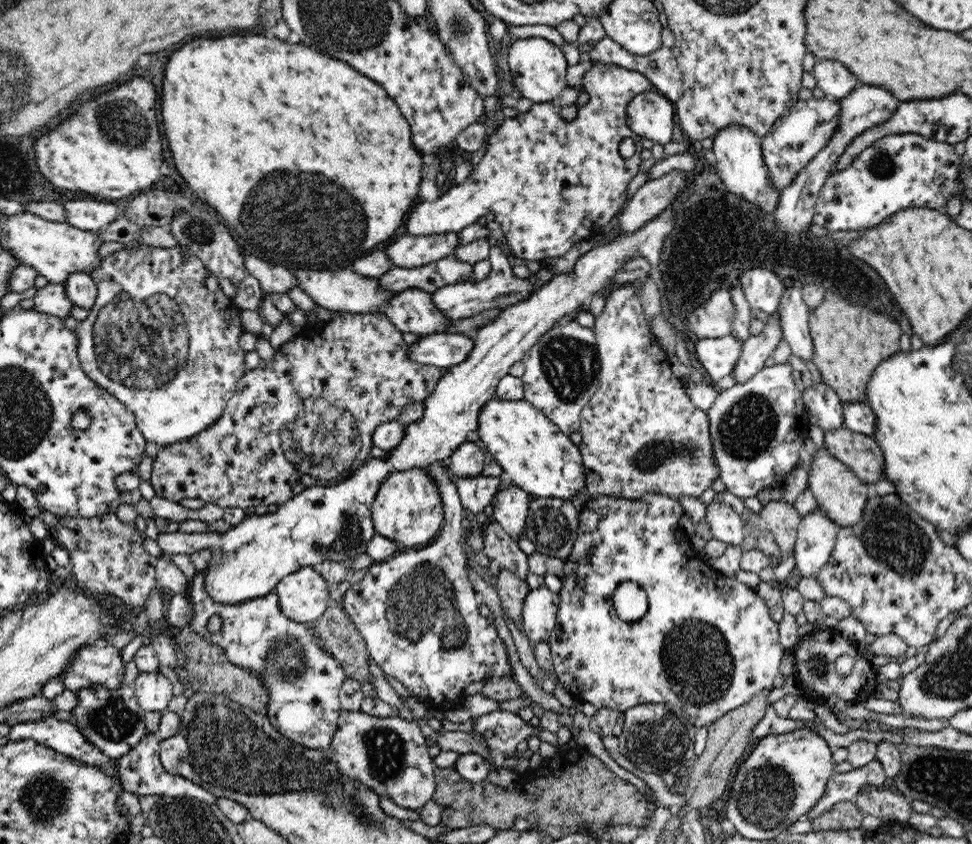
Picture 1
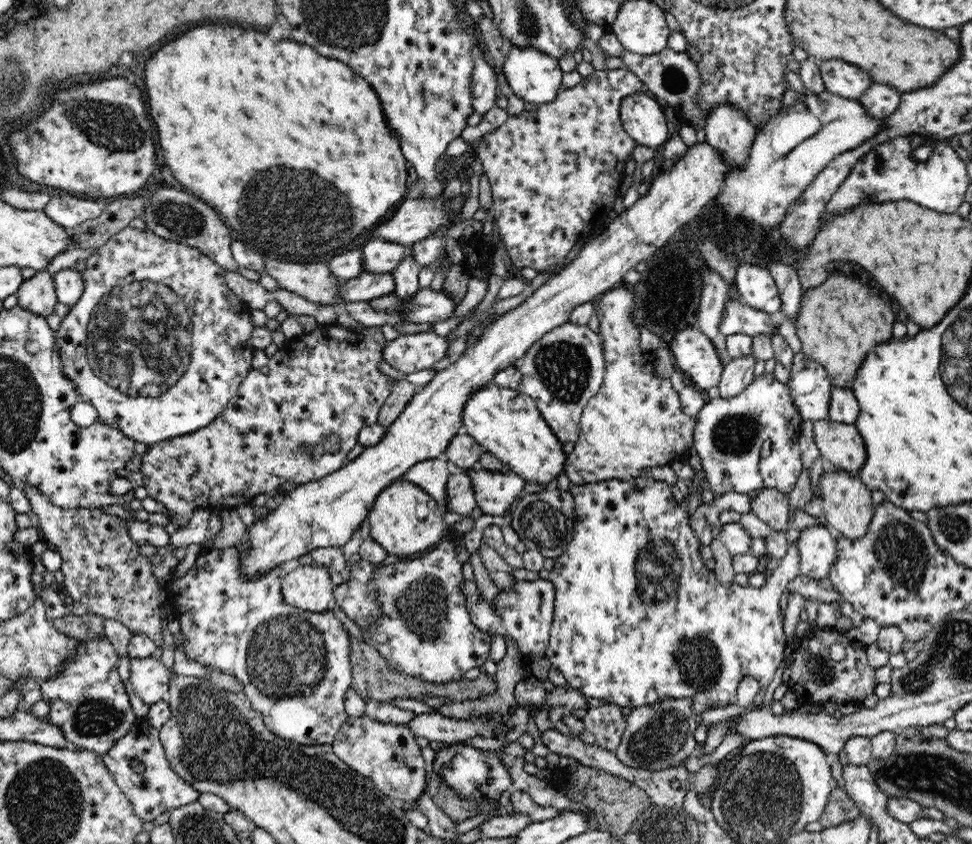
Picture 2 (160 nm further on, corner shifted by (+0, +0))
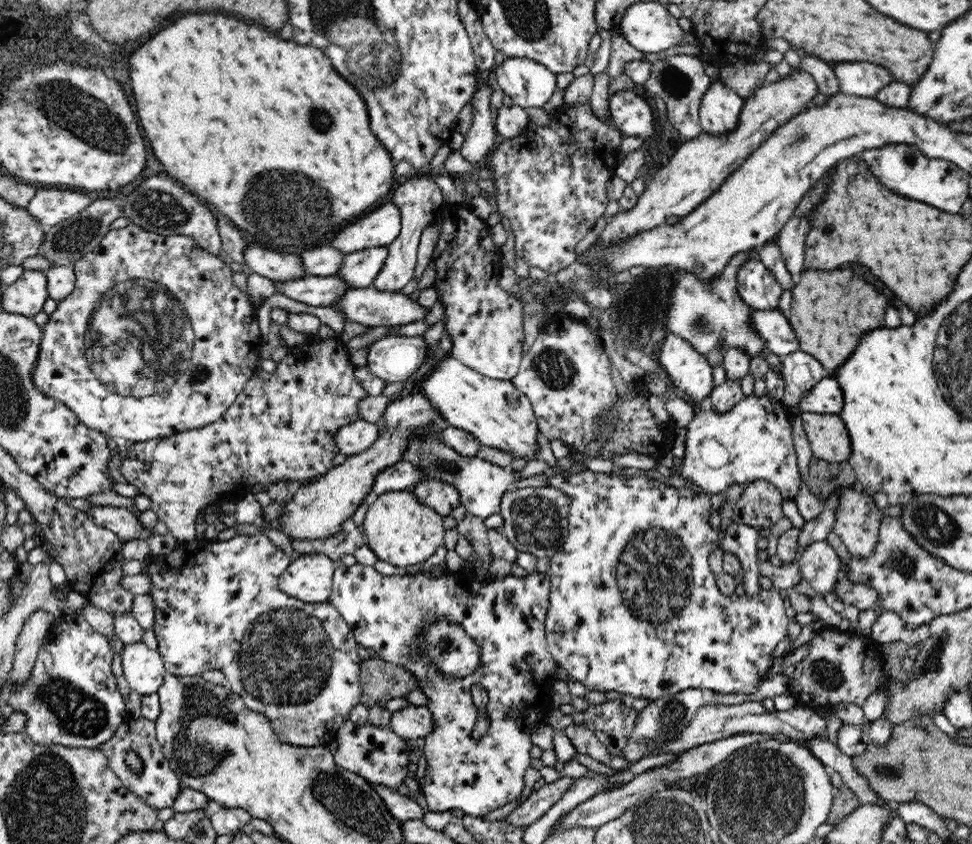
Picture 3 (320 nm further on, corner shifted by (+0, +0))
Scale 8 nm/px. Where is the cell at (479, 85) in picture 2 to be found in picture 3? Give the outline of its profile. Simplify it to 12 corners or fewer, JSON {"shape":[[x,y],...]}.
{"shape":[[492,91],[471,98],[473,120],[459,152],[472,166],[502,140],[490,111]]}

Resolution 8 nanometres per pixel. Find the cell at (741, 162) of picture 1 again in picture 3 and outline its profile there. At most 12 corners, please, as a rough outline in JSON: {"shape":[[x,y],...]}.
{"shape":[[716,79],[699,106],[701,129],[732,132],[744,104]]}

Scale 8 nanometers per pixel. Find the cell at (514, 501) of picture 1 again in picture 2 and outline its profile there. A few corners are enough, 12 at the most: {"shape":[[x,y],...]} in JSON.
{"shape":[[458,470],[471,479],[476,507],[502,516],[527,483],[511,471]]}

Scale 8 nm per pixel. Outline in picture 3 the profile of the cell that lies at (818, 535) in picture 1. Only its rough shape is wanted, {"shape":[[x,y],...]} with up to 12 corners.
{"shape":[[827,541],[795,563],[816,594],[841,586],[841,562]]}

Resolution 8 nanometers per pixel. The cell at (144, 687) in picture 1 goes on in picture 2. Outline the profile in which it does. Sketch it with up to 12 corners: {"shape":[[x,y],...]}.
{"shape":[[129,657],[129,682],[148,706],[166,699],[162,659]]}

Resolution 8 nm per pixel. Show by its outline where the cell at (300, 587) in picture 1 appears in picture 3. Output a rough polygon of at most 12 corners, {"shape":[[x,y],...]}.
{"shape":[[322,553],[297,554],[279,589],[326,602],[336,566]]}

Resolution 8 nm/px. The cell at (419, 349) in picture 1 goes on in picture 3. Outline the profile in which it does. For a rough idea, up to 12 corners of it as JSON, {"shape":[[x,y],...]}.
{"shape":[[386,335],[370,344],[366,367],[406,381],[424,363],[422,336]]}

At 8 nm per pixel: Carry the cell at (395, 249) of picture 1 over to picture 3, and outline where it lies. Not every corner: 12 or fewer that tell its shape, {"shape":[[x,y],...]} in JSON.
{"shape":[[385,246],[344,254],[334,277],[370,287],[388,256]]}

